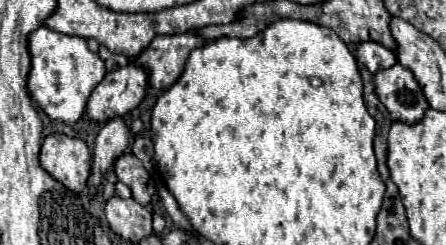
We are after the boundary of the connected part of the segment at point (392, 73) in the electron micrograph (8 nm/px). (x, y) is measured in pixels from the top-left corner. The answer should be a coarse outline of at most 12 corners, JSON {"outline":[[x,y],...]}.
{"outline":[[400,64],[374,74],[392,120],[418,122],[428,102]]}

